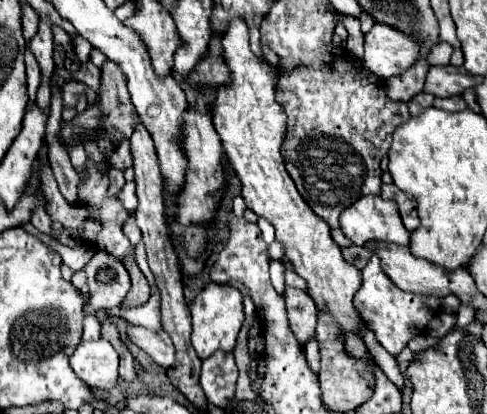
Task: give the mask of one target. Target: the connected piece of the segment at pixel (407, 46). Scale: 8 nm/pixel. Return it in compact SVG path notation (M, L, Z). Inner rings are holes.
M374 24L372 30L364 34L362 62L380 80L406 72L416 64L418 52L420 46L414 40L386 24Z

